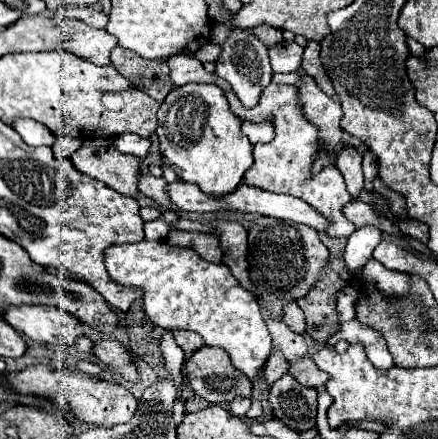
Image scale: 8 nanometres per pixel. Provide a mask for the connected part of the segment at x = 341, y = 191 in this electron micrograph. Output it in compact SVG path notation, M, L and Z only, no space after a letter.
M270 83L264 89L260 103L254 109L244 109L242 103L238 101L238 97L234 95L234 91L230 89L230 85L222 85L220 89L226 93L226 97L230 101L230 109L238 117L248 119L248 121L272 119L274 127L276 127L274 141L270 141L266 145L254 145L254 165L246 171L244 183L254 185L264 191L272 191L272 193L288 193L288 195L294 195L294 197L310 203L328 221L328 227L322 229L324 233L328 233L330 237L350 237L356 231L356 225L346 219L342 209L352 197L346 191L342 173L335 166L324 167L316 175L312 173L312 165L314 165L314 159L320 149L320 145L318 145L320 137L318 137L318 127L307 121L306 117L300 113L298 89L294 85Z

